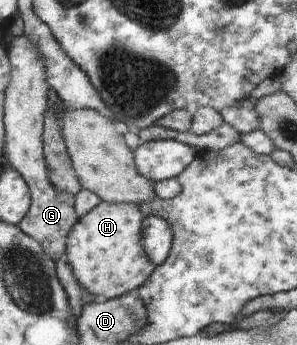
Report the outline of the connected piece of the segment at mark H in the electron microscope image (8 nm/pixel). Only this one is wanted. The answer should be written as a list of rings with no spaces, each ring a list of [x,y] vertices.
[[[102,201],[72,228],[65,257],[73,268],[73,276],[93,299],[125,296],[153,274],[155,266],[147,258],[141,236],[144,218],[138,206]]]

